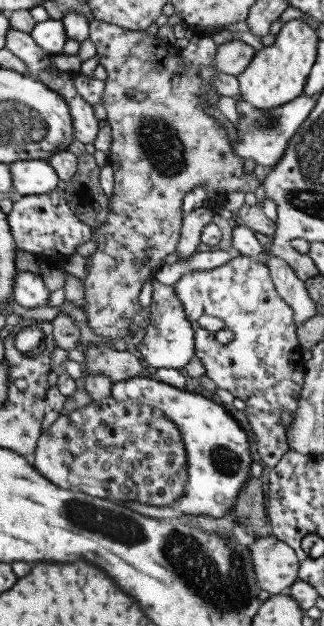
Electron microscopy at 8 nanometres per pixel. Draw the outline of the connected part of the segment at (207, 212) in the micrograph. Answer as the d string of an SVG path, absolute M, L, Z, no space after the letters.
M202 205L198 209L192 209L190 213L181 216L180 237L176 244L174 254L176 255L176 264L188 259L196 247L200 245L200 234L204 225L212 221L212 210Z

